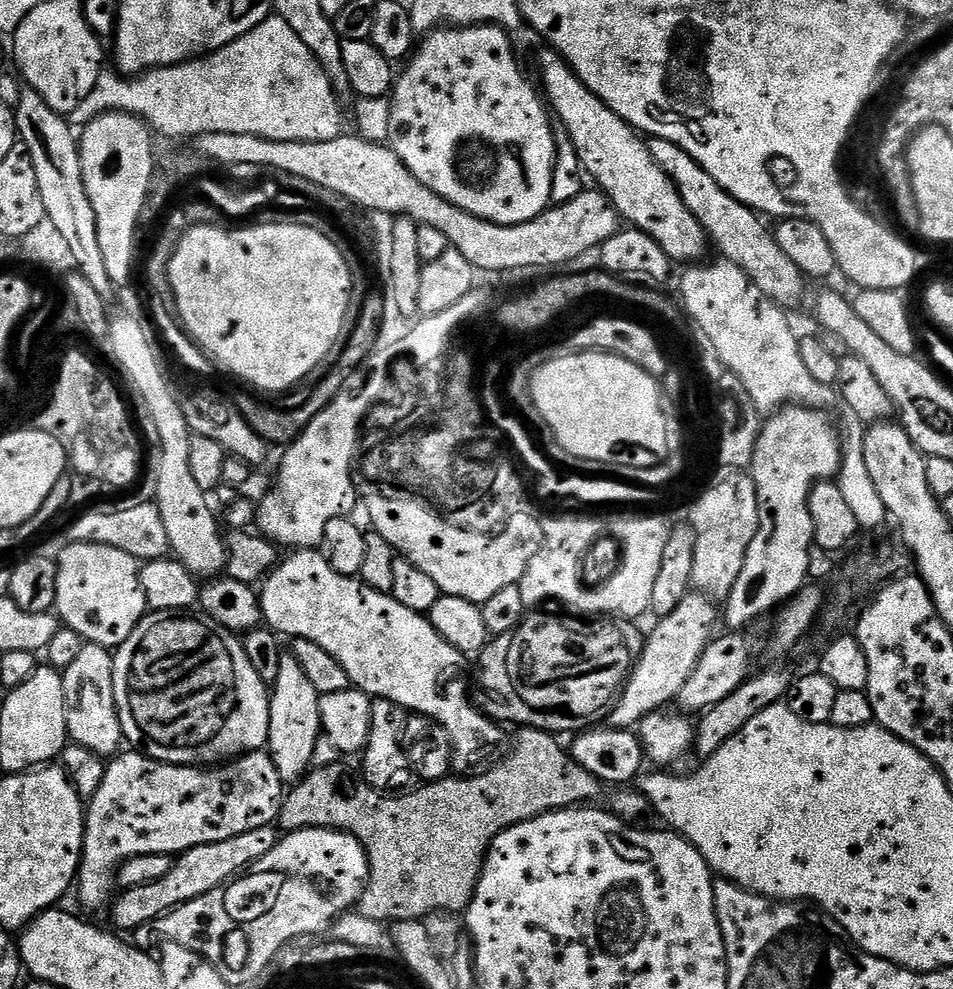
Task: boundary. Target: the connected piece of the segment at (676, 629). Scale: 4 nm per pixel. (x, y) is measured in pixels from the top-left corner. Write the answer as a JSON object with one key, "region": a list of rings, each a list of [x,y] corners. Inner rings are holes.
{"region":[[[689,594],[678,602],[674,614],[663,617],[652,633],[647,633],[631,676],[628,677],[624,691],[620,693],[610,709],[610,724],[613,728],[635,729],[641,720],[651,712],[667,709],[668,704],[679,697],[686,678],[694,674],[706,646],[713,639],[712,627],[718,624],[718,608],[709,597],[703,594]]]}

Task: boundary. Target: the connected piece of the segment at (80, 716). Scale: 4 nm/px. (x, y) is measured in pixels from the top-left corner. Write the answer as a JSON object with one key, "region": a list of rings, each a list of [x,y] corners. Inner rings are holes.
{"region":[[[85,643],[82,654],[78,654],[75,662],[62,672],[69,741],[78,746],[86,746],[88,750],[94,750],[105,758],[115,757],[121,751],[120,744],[125,743],[114,698],[112,657],[113,653],[109,649]]]}

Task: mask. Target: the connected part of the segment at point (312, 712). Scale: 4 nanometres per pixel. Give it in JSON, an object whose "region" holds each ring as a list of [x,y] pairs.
{"region":[[[284,655],[282,666],[278,666],[278,682],[270,686],[270,726],[266,748],[285,782],[301,779],[313,763],[311,760],[316,752],[316,743],[321,743],[322,740],[320,698],[320,692],[314,690],[310,678],[306,678],[306,673],[302,666],[298,666],[295,656]]]}

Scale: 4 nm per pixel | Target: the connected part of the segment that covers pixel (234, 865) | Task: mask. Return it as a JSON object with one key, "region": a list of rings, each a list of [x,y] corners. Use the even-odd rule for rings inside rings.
{"region":[[[267,824],[258,826],[258,830],[246,830],[246,834],[226,838],[226,842],[210,842],[179,853],[173,859],[169,872],[158,878],[158,882],[125,888],[113,899],[110,913],[112,912],[113,922],[117,924],[115,927],[124,933],[132,932],[143,924],[151,925],[173,908],[182,906],[202,894],[210,894],[210,890],[222,886],[231,876],[237,876],[245,868],[258,862],[258,858],[266,858],[266,854],[274,850],[276,843],[278,843],[277,829]]]}

